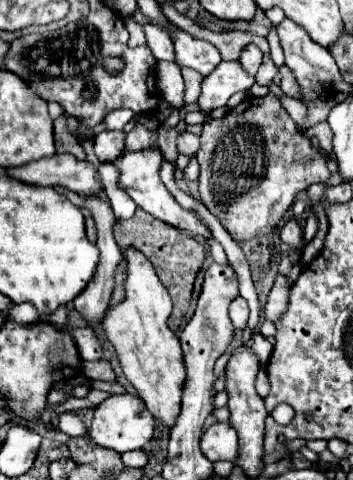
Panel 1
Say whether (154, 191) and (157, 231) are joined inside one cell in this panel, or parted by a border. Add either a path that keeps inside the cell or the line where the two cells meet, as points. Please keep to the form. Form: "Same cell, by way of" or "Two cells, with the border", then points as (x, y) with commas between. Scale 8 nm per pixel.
Two cells, with the border (138, 207), (144, 209), (153, 217), (158, 218), (158, 220), (174, 226), (174, 228), (185, 230), (196, 238), (201, 239)

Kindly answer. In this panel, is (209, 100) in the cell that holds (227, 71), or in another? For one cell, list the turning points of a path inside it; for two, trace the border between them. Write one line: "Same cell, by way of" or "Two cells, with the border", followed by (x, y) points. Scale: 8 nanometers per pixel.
Same cell, by way of (218, 89)

